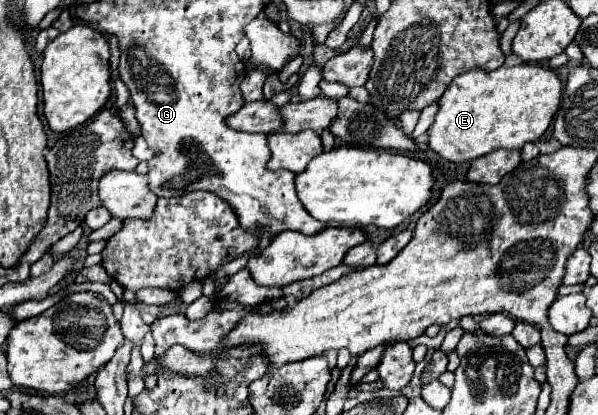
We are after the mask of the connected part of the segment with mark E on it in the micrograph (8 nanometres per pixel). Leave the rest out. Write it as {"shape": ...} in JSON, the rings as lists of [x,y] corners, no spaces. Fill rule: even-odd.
{"shape":[[[516,64],[492,72],[468,70],[456,76],[438,100],[438,114],[428,128],[428,146],[452,162],[470,162],[498,148],[522,148],[546,132],[560,106],[560,96],[562,82],[544,66]]]}

